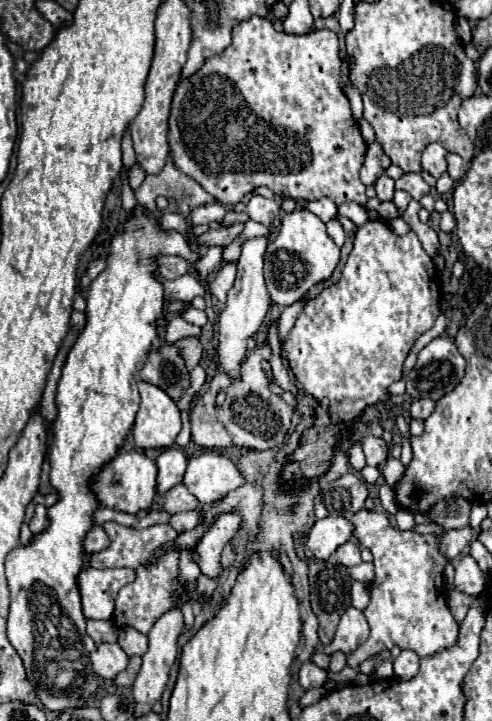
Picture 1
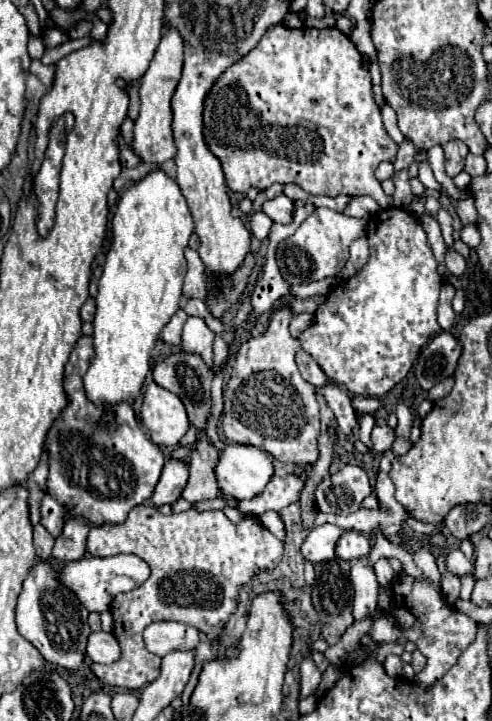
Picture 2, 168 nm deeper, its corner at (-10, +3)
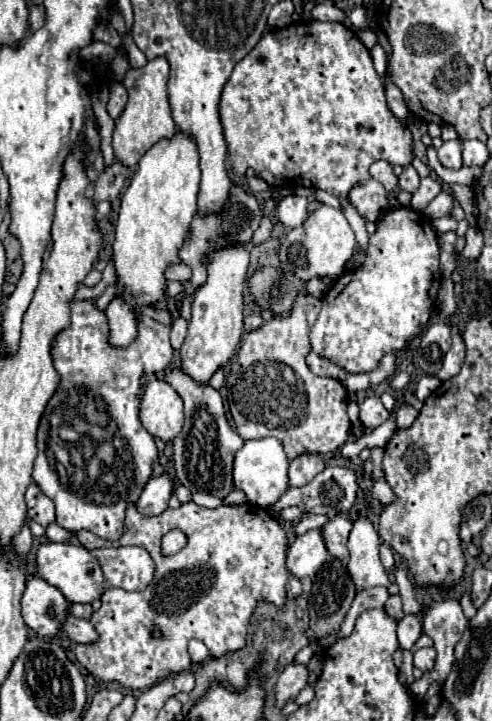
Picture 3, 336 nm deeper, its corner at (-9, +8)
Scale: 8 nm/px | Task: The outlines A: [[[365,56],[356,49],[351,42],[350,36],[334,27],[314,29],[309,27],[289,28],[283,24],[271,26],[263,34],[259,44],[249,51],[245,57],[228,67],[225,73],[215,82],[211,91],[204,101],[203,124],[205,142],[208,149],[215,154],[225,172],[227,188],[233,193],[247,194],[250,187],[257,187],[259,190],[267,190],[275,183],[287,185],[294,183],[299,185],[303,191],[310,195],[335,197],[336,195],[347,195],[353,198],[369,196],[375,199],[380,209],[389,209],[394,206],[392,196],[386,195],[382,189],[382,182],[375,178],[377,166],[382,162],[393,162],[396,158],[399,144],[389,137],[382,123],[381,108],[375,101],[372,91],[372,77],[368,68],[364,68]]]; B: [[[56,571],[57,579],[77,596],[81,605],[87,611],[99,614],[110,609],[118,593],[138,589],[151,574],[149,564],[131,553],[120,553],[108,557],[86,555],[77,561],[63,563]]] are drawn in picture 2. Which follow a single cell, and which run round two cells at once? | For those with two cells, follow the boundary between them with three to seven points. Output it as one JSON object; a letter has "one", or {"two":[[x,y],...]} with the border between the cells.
{"A":"one","B":"one"}

